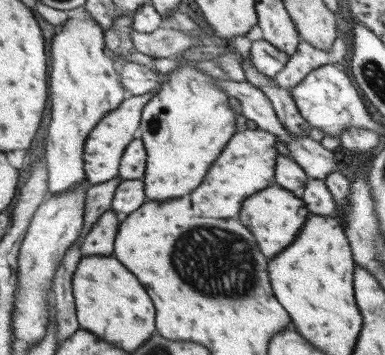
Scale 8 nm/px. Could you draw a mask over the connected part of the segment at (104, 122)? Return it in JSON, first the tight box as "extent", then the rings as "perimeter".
{"extent":[82,95,150,185],"perimeter":[[[150,95],[125,97],[114,111],[109,111],[92,127],[88,137],[84,139],[84,151],[82,151],[82,160],[84,160],[84,175],[91,185],[104,183],[117,177],[120,156],[124,148],[137,137],[137,129],[140,123],[142,106],[150,99]]]}

